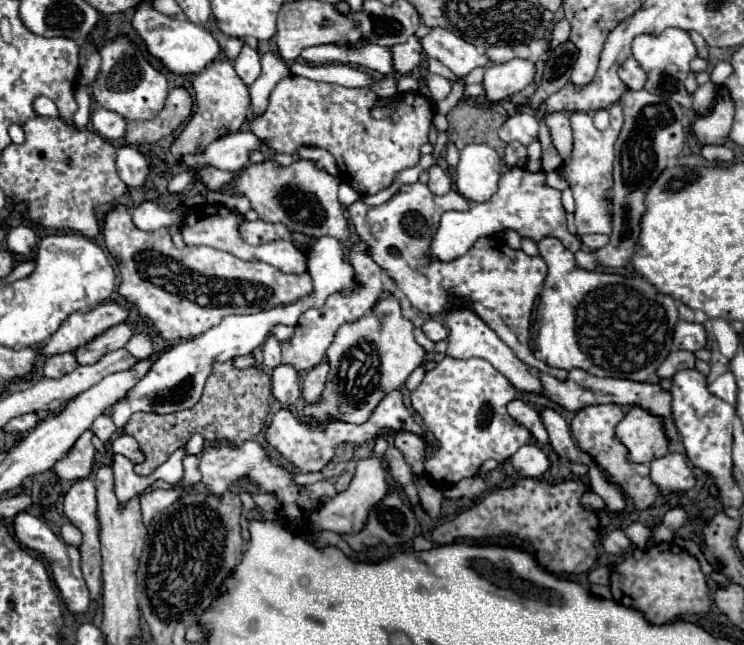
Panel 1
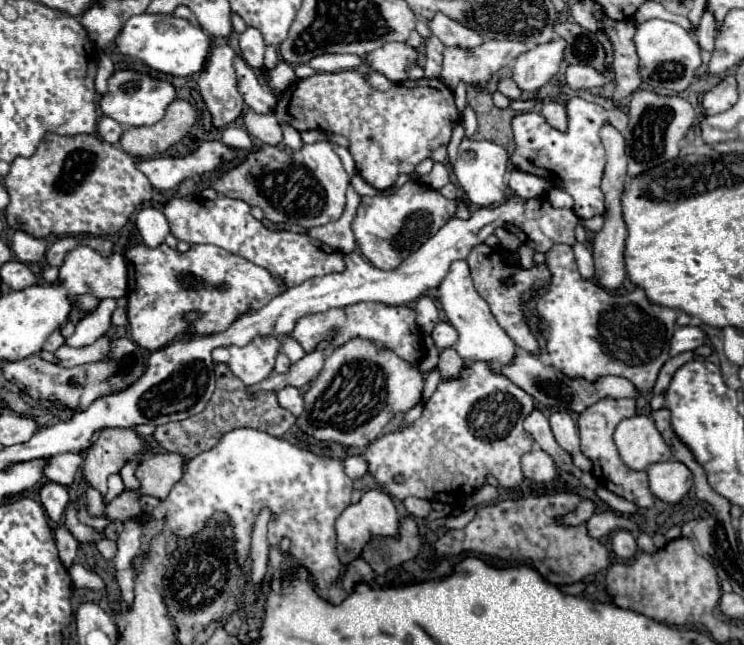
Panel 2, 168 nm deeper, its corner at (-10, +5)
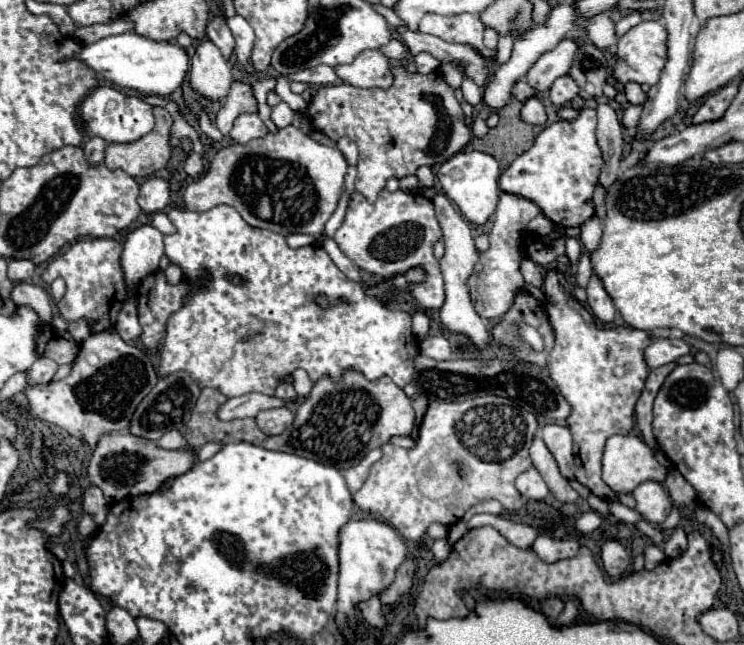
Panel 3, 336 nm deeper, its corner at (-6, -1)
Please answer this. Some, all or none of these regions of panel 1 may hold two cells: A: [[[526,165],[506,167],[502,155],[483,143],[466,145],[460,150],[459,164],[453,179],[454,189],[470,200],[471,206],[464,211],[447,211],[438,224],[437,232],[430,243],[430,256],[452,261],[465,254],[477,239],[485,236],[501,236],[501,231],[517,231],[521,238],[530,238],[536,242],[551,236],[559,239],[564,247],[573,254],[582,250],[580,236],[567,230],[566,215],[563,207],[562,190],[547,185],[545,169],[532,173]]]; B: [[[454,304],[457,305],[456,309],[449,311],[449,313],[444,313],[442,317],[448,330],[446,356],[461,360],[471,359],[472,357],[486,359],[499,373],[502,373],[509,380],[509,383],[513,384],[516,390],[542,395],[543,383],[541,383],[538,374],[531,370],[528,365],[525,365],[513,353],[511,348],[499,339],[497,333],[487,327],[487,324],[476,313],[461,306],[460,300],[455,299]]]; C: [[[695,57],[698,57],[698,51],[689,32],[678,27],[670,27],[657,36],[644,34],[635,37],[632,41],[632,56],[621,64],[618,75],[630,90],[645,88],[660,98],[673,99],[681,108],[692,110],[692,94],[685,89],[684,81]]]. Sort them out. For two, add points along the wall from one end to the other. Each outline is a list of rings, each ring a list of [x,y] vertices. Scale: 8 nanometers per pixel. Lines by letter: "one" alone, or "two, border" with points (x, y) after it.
A: two, border (503, 168), (497, 182), (497, 190), (487, 200), (471, 203)
B: one
C: two, border (631, 56), (640, 64), (640, 67), (645, 72), (644, 87)

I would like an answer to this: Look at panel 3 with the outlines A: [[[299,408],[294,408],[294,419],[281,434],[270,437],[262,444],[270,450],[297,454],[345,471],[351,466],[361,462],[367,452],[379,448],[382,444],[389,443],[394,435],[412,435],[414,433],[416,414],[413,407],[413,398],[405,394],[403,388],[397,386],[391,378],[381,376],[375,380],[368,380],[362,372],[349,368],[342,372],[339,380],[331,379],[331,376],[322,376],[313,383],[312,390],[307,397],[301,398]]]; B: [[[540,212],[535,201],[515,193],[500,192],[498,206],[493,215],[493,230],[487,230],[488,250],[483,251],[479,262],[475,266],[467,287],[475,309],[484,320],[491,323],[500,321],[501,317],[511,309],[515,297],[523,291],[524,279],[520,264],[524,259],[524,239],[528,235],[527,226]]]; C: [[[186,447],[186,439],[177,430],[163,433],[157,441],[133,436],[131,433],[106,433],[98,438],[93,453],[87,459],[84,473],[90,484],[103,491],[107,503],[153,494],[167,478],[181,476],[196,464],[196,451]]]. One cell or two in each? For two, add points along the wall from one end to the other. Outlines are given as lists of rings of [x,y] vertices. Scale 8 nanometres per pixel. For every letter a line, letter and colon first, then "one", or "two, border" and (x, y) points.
A: one
B: one
C: two, border (154, 443), (163, 448), (185, 449)

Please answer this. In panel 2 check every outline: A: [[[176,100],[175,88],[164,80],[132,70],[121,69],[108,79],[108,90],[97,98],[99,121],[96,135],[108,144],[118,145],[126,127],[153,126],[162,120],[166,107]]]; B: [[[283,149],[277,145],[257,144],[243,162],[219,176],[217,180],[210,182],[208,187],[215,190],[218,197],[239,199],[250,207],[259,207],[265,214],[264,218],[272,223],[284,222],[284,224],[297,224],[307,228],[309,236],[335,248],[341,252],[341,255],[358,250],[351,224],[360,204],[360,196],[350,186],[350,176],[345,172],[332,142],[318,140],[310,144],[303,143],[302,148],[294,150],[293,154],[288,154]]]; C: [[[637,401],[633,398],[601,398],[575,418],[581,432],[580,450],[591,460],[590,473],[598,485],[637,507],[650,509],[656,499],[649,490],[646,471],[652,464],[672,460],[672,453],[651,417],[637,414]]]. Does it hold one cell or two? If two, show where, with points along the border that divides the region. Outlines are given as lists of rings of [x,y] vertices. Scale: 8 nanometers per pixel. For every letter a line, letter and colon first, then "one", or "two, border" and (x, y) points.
A: two, border (101, 115), (112, 117), (124, 128)
B: two, border (349, 185), (345, 190), (345, 202), (340, 216), (337, 219), (308, 229)
C: two, border (637, 415), (623, 419), (612, 431), (612, 440), (618, 457), (630, 469), (645, 471)

